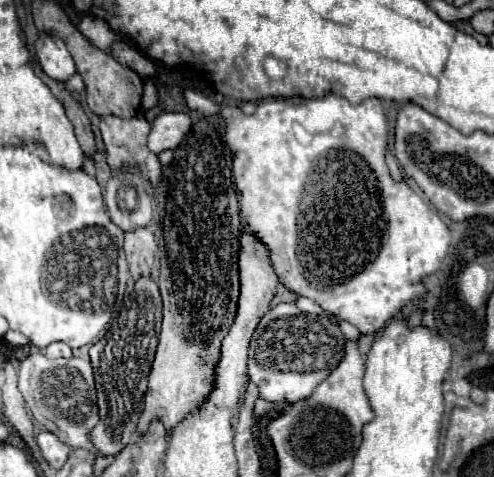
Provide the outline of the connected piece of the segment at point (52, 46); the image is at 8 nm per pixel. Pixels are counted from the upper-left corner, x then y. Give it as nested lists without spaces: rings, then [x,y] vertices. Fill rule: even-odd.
[[[40,34],[36,44],[36,58],[42,66],[42,70],[58,80],[58,82],[66,82],[72,74],[76,74],[76,66],[74,66],[74,60],[70,56],[70,52],[66,50],[66,44],[52,36],[52,34]]]

